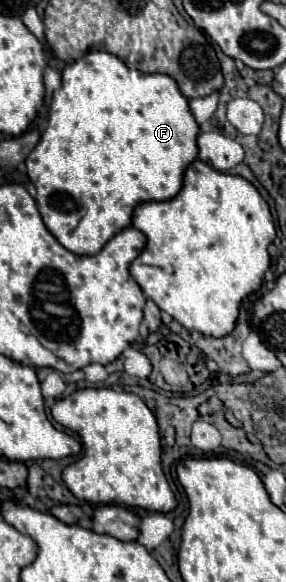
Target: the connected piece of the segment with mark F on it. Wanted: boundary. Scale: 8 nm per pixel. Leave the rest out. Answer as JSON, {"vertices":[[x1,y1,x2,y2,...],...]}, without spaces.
{"vertices":[[89,51,85,57,81,57,79,61,67,65,63,69,63,83,61,87,53,93,51,99,51,115,49,115,49,123,45,133,41,135,41,141,37,143,37,147,27,155,27,175,33,181,35,189,37,189,37,205,41,211,41,217,47,225,47,229,55,235,55,239,69,249,75,255,95,255,103,249,103,245,115,237,121,229,131,225,131,213,139,203,145,201,167,201,173,199,181,187,183,187,183,175,185,169,197,159,199,149,197,149,197,135,199,135,199,125,189,109,189,99,183,97,183,93,179,91,179,85,173,77,167,75,149,75,149,73,141,73,141,71,133,71,129,69,119,57,107,53,107,51]]}

